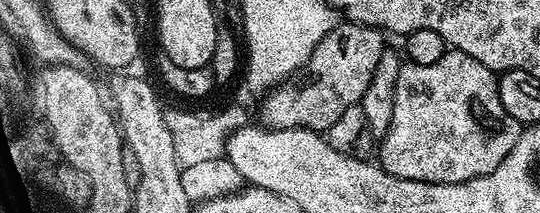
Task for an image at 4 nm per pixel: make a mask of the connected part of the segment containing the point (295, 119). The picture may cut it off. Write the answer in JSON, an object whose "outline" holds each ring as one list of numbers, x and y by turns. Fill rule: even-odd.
{"outline":[[345,20,337,23,333,30,317,44,301,71,300,77,267,93,265,97,267,100,262,106,261,123,265,127,274,129,302,128,321,134,327,132,345,110,360,102,362,94,370,86,374,69,378,66,378,61,388,46,384,39,386,39,385,33,379,28]]}

